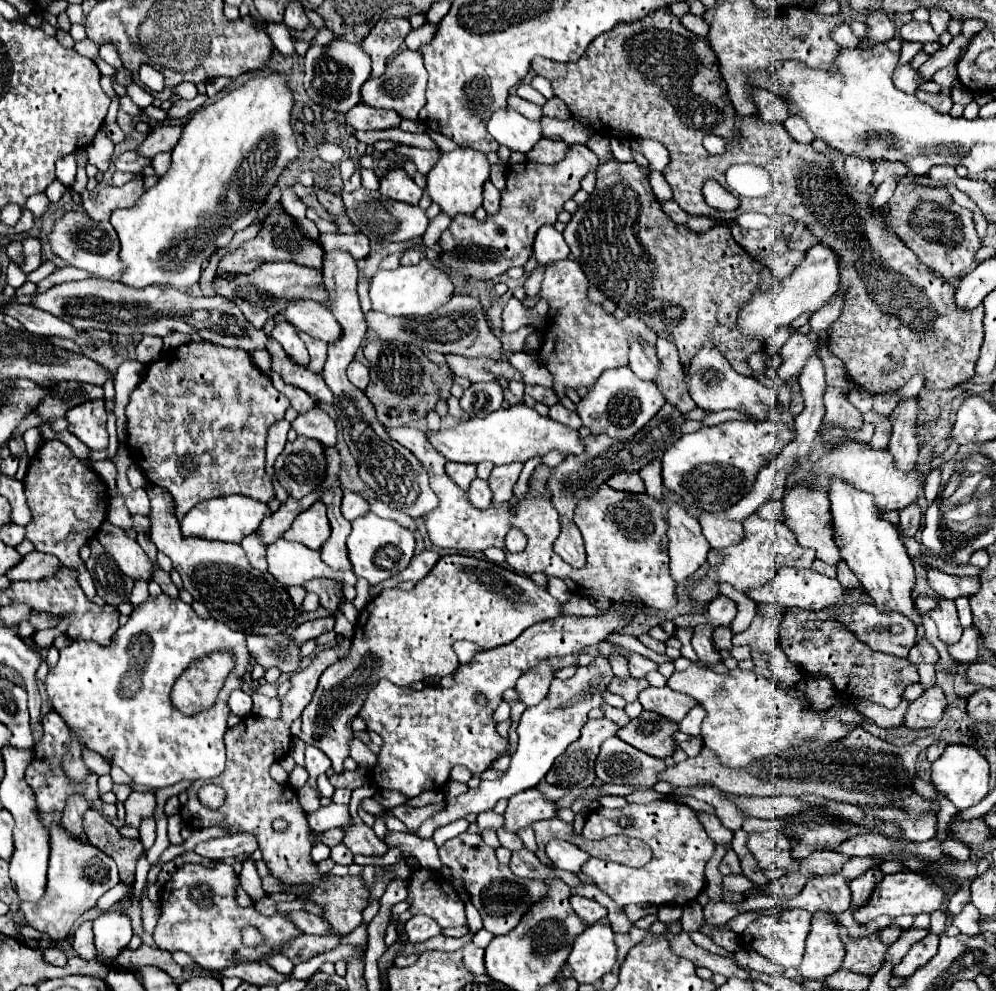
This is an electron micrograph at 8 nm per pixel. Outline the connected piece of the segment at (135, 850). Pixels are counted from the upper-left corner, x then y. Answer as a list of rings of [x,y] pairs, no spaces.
[[[97,810],[85,812],[83,826],[87,830],[89,842],[117,862],[121,882],[131,884],[135,880],[135,862],[143,854],[141,840],[121,836],[119,830]]]

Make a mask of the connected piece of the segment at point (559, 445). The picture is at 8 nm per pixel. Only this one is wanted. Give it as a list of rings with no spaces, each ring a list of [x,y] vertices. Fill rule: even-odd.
[[[515,404],[511,408],[499,408],[491,412],[487,418],[473,418],[465,424],[457,424],[451,430],[439,430],[433,434],[427,434],[429,442],[437,448],[441,456],[453,462],[465,462],[465,464],[479,464],[483,460],[493,462],[495,466],[511,464],[511,462],[527,462],[533,456],[543,456],[551,450],[557,450],[561,454],[581,454],[583,452],[583,440],[579,438],[577,430],[571,430],[549,416],[541,416],[535,408],[529,408],[527,404]]]

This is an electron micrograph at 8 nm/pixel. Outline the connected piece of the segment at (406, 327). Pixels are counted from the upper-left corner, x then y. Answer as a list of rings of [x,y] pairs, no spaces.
[[[455,294],[449,304],[441,306],[439,310],[431,312],[429,316],[411,316],[411,318],[391,318],[381,312],[371,312],[365,316],[369,328],[375,332],[377,338],[381,340],[399,340],[405,344],[417,344],[419,348],[429,348],[441,354],[459,354],[465,358],[493,358],[501,360],[503,344],[501,340],[493,334],[493,330],[487,326],[483,306],[479,298],[465,296],[465,294]]]

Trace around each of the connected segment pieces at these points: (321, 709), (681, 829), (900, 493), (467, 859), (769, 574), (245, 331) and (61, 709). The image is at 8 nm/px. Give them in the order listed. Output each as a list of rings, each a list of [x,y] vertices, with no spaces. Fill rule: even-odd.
[[[443,556],[435,568],[415,584],[413,590],[403,592],[397,586],[387,588],[359,612],[351,652],[347,658],[329,666],[321,674],[313,700],[303,710],[303,728],[297,738],[323,750],[331,758],[333,770],[339,774],[343,772],[343,760],[349,756],[349,742],[353,738],[351,720],[361,710],[367,690],[371,690],[377,680],[387,678],[397,686],[411,686],[413,682],[427,680],[429,676],[449,676],[459,668],[457,654],[453,652],[455,640],[477,642],[481,650],[497,648],[513,642],[529,626],[559,616],[559,612],[561,604],[545,588],[539,588],[529,576],[519,576],[503,566],[471,556]]]
[[[655,800],[649,804],[627,804],[619,810],[597,808],[587,816],[583,836],[601,840],[609,834],[635,836],[651,846],[653,858],[643,868],[629,868],[591,858],[583,866],[583,874],[591,876],[597,886],[609,894],[619,906],[653,904],[653,906],[683,906],[693,902],[705,890],[705,864],[713,856],[715,842],[705,834],[697,814],[687,804],[671,800]]]
[[[839,442],[839,446],[835,446],[835,450],[831,450],[831,454],[825,454],[823,458],[819,458],[819,462],[813,462],[813,482],[821,488],[827,488],[829,480],[835,476],[851,486],[855,486],[857,490],[869,492],[875,498],[875,506],[879,506],[879,510],[901,510],[909,504],[913,504],[919,496],[921,490],[921,474],[917,470],[903,474],[901,470],[895,468],[893,464],[893,456],[887,450],[873,450],[869,444],[861,444],[861,442]]]
[[[463,832],[447,840],[439,848],[439,856],[443,866],[451,868],[453,878],[465,884],[471,904],[479,910],[483,918],[483,928],[495,936],[507,934],[509,930],[513,930],[519,924],[519,918],[529,910],[529,906],[543,900],[547,894],[547,886],[543,880],[519,878],[511,872],[509,866],[501,864],[495,856],[495,850],[483,842],[481,834]]]
[[[755,512],[755,514],[751,514],[751,518],[747,518],[747,522],[743,522],[743,528],[745,528],[745,536],[743,536],[743,540],[739,544],[717,550],[719,556],[721,556],[721,564],[711,566],[709,572],[701,580],[697,580],[691,588],[685,590],[689,600],[693,600],[695,604],[701,604],[699,608],[707,608],[707,604],[711,600],[721,596],[719,582],[731,584],[739,592],[747,592],[751,588],[767,586],[767,582],[771,582],[775,578],[775,574],[785,566],[811,568],[811,564],[815,560],[815,550],[801,548],[795,534],[787,528],[785,522],[763,520]]]
[[[79,280],[79,282],[63,282],[47,292],[39,294],[33,300],[35,308],[41,308],[77,330],[107,330],[111,334],[151,334],[151,336],[167,336],[169,332],[183,334],[201,334],[203,340],[233,346],[241,350],[257,350],[265,348],[267,334],[263,330],[253,328],[243,312],[223,296],[215,298],[195,298],[187,292],[175,290],[171,286],[147,286],[147,288],[131,288],[119,282],[109,280]]]
[[[167,594],[157,598],[149,596],[147,602],[137,606],[129,616],[129,622],[121,626],[109,646],[99,646],[91,640],[73,640],[69,646],[61,650],[61,658],[55,668],[49,670],[45,678],[47,694],[53,702],[53,708],[61,714],[71,730],[71,744],[63,754],[63,772],[71,782],[83,782],[91,770],[83,762],[83,748],[89,748],[103,756],[111,766],[119,766],[125,770],[135,784],[147,788],[165,788],[173,786],[179,780],[209,780],[223,772],[225,768],[225,744],[223,736],[227,730],[227,698],[233,690],[239,688],[239,676],[243,676],[249,668],[249,652],[245,646],[245,634],[241,630],[231,630],[227,624],[217,622],[213,618],[203,620],[195,614],[195,610],[181,602],[173,600]],[[211,652],[229,652],[235,658],[235,666],[231,674],[225,678],[225,686],[219,692],[215,706],[205,712],[185,716],[171,704],[171,688],[175,680],[193,664],[195,660],[203,660]]]

